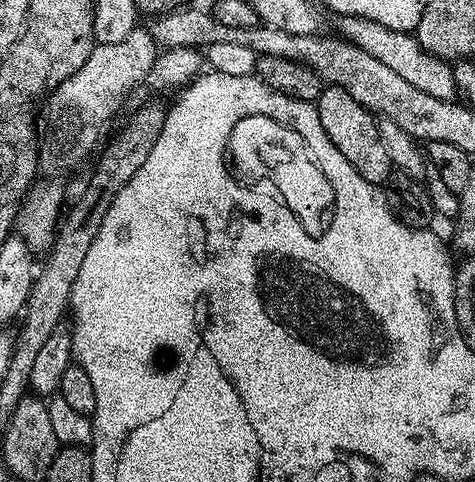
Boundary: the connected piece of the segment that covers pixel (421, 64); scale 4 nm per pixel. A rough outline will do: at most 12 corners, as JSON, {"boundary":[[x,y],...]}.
{"boundary":[[365,18],[339,19],[353,46],[435,98],[458,78],[411,33]]}

